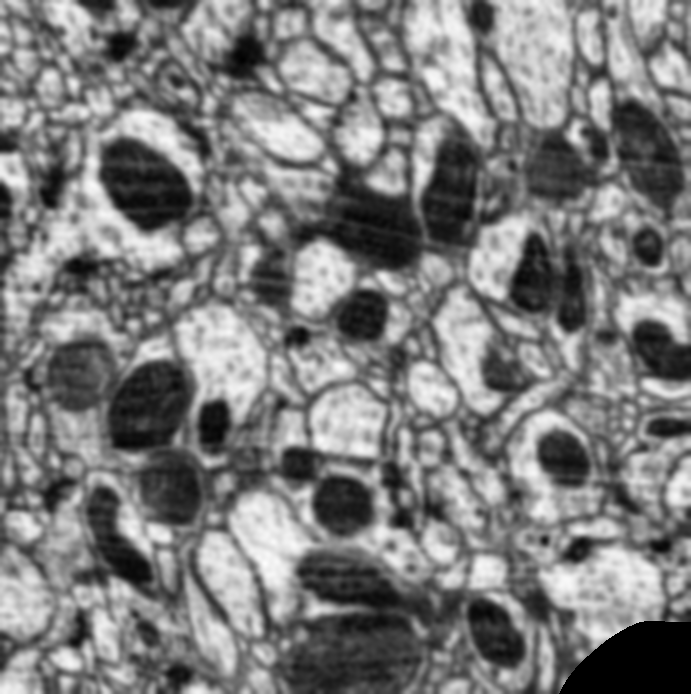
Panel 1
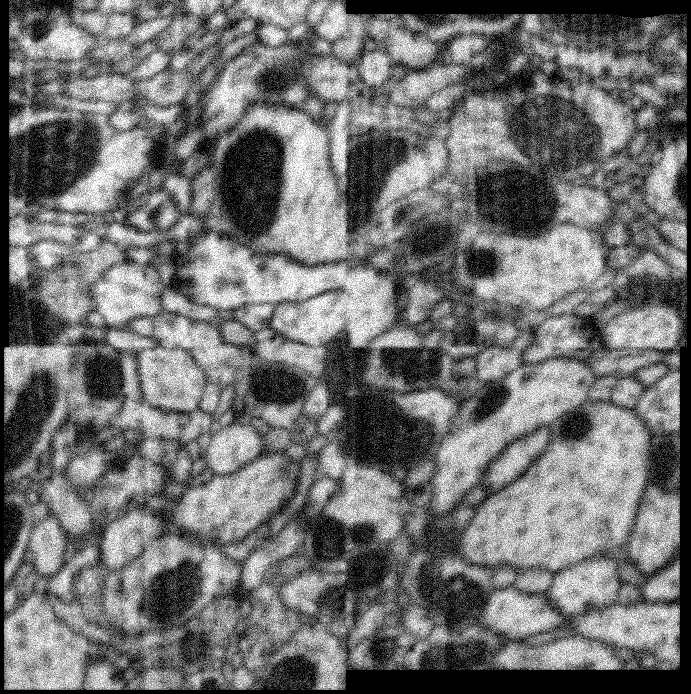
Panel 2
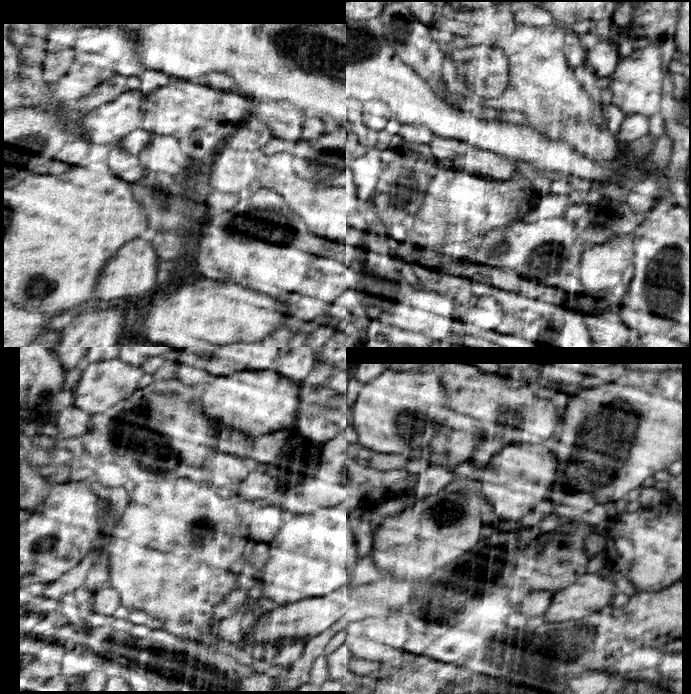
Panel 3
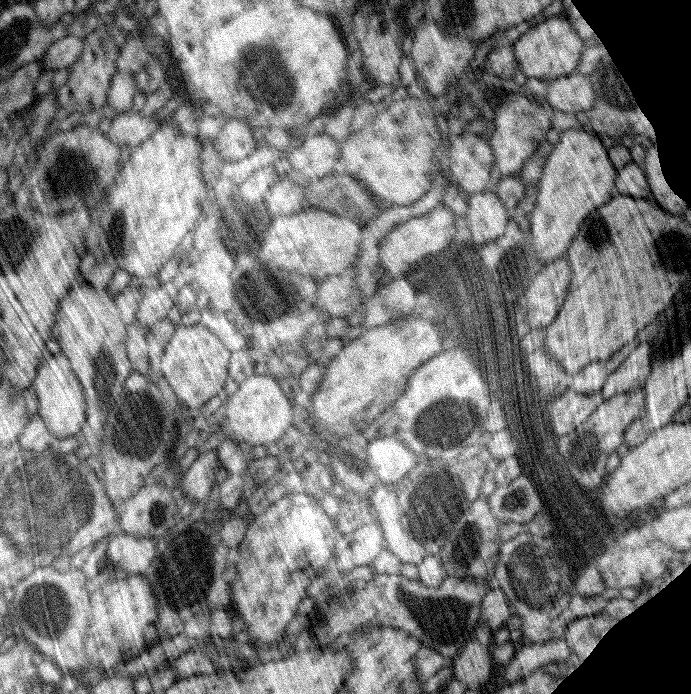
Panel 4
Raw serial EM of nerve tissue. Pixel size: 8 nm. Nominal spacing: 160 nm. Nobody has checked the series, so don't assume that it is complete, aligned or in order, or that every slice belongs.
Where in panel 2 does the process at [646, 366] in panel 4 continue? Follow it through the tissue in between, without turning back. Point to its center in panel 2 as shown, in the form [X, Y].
[572, 593]

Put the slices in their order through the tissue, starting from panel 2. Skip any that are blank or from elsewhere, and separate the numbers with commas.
2, 1, 4, 3

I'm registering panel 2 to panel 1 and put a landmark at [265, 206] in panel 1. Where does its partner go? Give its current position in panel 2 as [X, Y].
[26, 260]

